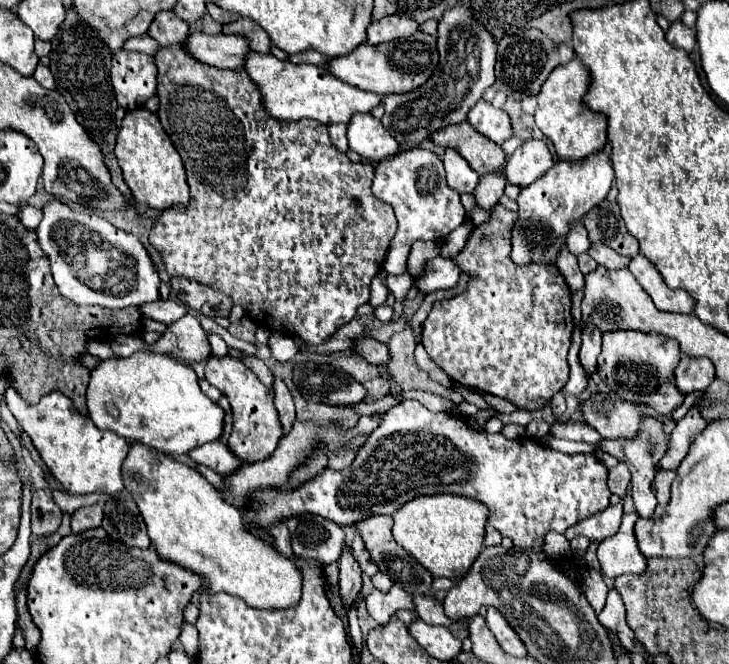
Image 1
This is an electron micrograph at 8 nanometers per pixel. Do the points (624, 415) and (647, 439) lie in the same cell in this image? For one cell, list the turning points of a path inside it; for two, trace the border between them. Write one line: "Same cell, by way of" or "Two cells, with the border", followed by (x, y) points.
Two cells, with the border (602, 438), (610, 440), (632, 439), (638, 435), (639, 429), (644, 424), (646, 417)

